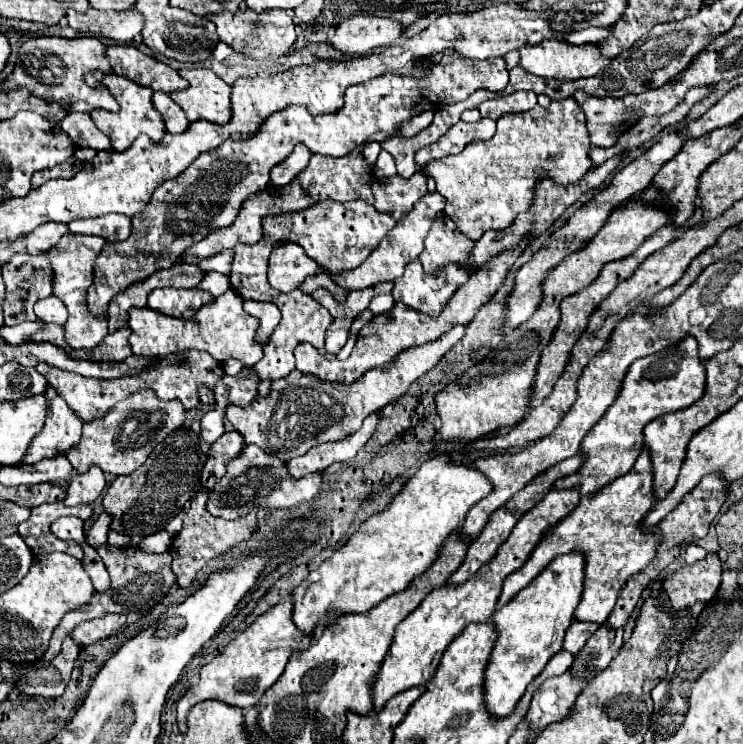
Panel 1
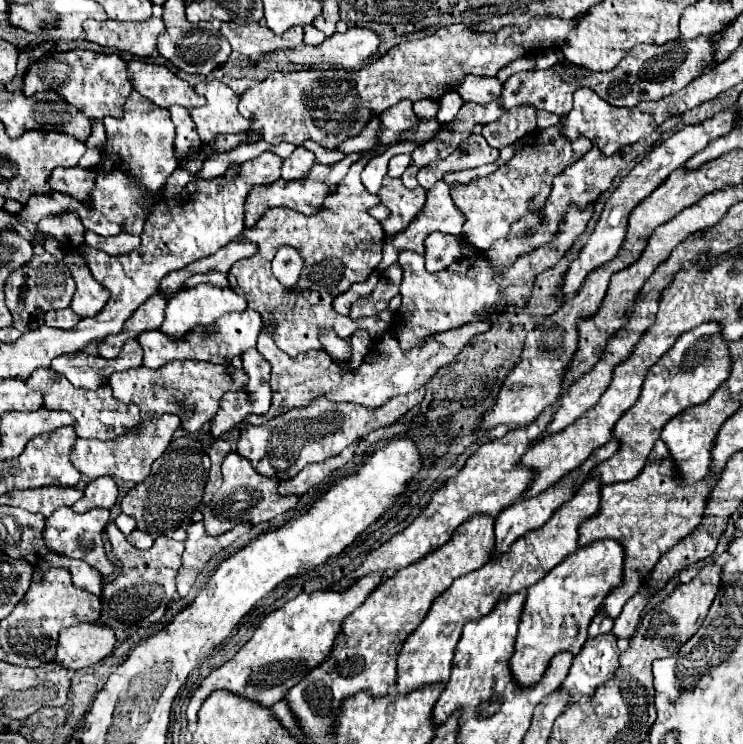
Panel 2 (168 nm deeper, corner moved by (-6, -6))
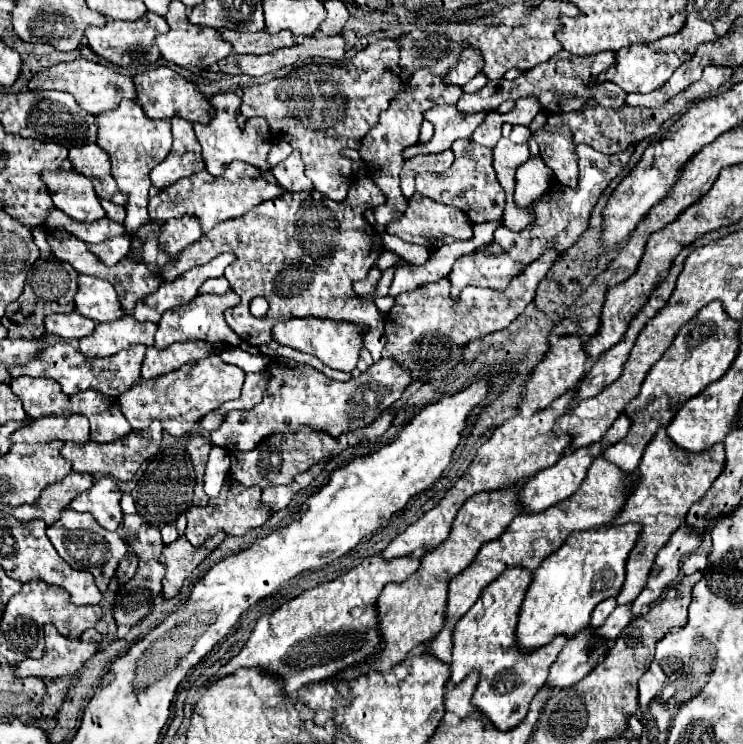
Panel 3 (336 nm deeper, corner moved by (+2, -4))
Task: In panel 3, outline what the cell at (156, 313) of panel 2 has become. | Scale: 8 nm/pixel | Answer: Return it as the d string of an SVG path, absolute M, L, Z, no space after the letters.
M124 315L118 321L96 325L90 337L80 339L80 351L86 357L112 357L130 345L152 345L156 329L154 323L138 323L132 315Z

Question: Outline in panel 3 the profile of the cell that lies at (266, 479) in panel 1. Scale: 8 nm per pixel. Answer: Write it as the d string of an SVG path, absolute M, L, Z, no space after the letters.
M228 479L220 491L218 497L210 499L208 507L190 507L186 511L186 519L188 519L188 525L186 525L186 531L184 531L184 537L194 545L194 547L200 547L204 545L204 541L220 531L224 531L226 535L232 535L232 537L242 537L246 535L248 531L256 529L256 527L262 527L264 521L270 517L270 511L266 505L260 503L260 489L258 487L244 487L240 485L238 481L232 481Z

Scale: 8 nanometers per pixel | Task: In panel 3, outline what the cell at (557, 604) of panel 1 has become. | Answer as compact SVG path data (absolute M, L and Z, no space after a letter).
M636 523L602 525L572 533L558 551L546 557L546 561L534 571L534 581L522 603L516 629L520 649L538 649L550 643L556 635L566 635L572 639L576 631L588 627L594 607L600 601L620 593L626 575L626 561L638 537L640 525Z

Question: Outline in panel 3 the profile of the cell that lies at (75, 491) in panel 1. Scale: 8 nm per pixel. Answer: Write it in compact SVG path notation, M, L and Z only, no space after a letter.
M112 477L96 479L94 485L80 493L76 501L72 501L74 511L86 511L90 513L104 529L116 531L122 523L122 509L120 509L120 497L122 491L116 485Z

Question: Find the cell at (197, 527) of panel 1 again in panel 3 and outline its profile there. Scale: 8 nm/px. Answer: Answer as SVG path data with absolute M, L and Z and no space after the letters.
M186 537L176 539L166 545L160 563L166 567L166 575L162 579L162 597L172 599L180 593L184 579L204 561L204 547L192 547Z

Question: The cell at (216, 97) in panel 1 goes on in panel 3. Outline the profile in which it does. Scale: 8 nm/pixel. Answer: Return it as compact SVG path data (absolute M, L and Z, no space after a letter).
M220 93L210 97L210 103L216 107L216 115L212 117L210 125L194 125L196 137L202 145L202 157L206 163L206 171L212 173L214 177L222 175L224 169L232 161L244 161L250 165L256 165L258 169L264 169L264 173L270 173L272 165L268 163L268 151L274 143L274 137L264 121L264 117L252 117L246 121L246 127L240 129L236 123L238 107L240 107L240 97L236 93Z

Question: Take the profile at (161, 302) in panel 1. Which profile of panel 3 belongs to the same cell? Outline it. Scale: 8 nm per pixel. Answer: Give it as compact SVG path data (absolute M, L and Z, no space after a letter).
M230 289L224 295L198 295L188 305L170 309L168 313L162 315L162 321L158 323L154 347L164 349L176 341L194 341L194 339L200 339L206 343L226 343L226 345L234 345L234 347L240 345L240 337L224 321L224 311L238 303L240 303L240 297Z

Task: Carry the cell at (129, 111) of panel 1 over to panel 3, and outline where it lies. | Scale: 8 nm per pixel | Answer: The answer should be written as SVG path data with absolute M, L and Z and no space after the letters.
M124 99L116 109L108 113L100 113L96 117L98 125L98 145L104 149L112 163L112 177L116 179L122 193L128 195L126 203L126 219L124 227L134 233L140 225L144 225L148 217L148 189L150 189L150 169L164 161L164 157L172 149L172 131L170 121L162 119L148 119L136 101Z

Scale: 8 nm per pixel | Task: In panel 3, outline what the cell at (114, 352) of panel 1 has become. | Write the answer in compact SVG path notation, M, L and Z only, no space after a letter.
M56 343L56 345L44 347L36 358L30 360L26 365L14 365L12 369L8 369L8 373L12 373L14 379L22 376L54 379L60 385L60 389L68 395L74 395L74 393L80 393L86 389L94 389L108 397L118 397L120 393L124 393L132 385L136 385L136 381L140 381L140 367L144 361L144 353L146 353L146 345L132 345L130 349L124 349L114 357L100 359L100 357L84 357L76 347L72 347L68 343Z

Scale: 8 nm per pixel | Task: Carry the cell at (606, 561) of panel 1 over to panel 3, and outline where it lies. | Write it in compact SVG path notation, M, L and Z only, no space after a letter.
M660 429L652 437L648 447L644 449L640 467L636 469L636 473L640 475L638 485L628 495L620 517L614 519L614 525L624 525L624 523L642 525L642 537L638 539L626 563L626 583L620 595L616 597L618 605L630 603L640 595L640 589L644 589L644 581L648 581L648 573L652 569L652 561L656 559L656 553L666 545L670 535L686 521L690 507L706 495L712 481L722 473L722 467L724 467L722 441L712 445L712 449L706 449L704 453L688 453L676 447L676 443L668 437L666 429Z

